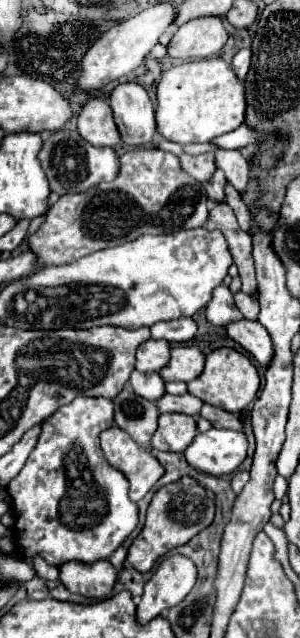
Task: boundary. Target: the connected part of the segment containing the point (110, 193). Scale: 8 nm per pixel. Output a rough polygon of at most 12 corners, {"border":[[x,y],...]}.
{"border":[[159,148],[61,196],[29,236],[43,266],[199,228],[205,186]]}

